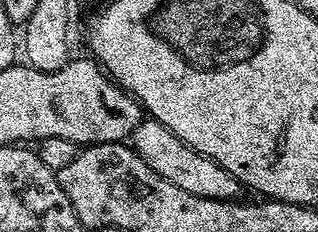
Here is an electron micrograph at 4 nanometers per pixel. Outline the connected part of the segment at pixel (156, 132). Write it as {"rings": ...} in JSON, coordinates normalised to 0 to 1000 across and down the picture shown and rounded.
{"rings":[[[465,500],[447,504],[443,530],[418,556],[412,625],[418,651],[478,733],[500,741],[500,759],[538,776],[550,810],[575,810],[575,828],[604,828],[613,845],[638,845],[664,862],[733,862],[755,841],[745,832],[764,819],[761,789],[748,784],[739,759],[726,759],[726,741],[676,707],[676,690],[613,655],[613,638],[575,621],[575,603],[563,603],[550,569],[500,534],[500,517]]]}

